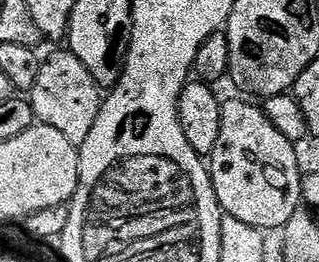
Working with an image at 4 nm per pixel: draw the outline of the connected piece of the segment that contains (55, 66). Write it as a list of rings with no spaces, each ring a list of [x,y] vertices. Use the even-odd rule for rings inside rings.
[[[70,50],[62,51],[53,53],[48,60],[46,57],[40,63],[37,83],[29,93],[29,99],[38,123],[53,126],[53,130],[59,131],[68,142],[78,146],[85,142],[85,138],[89,138],[89,130],[93,130],[97,122],[101,89],[95,83],[93,74],[85,70],[81,58],[77,58]]]

